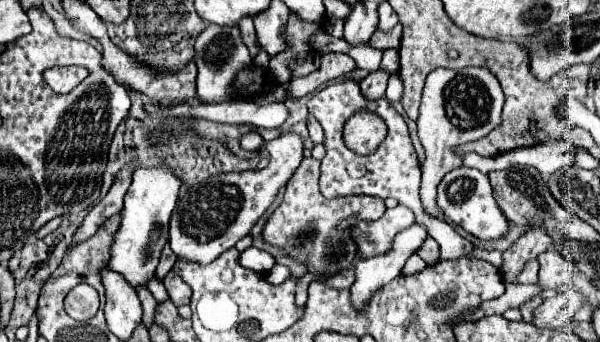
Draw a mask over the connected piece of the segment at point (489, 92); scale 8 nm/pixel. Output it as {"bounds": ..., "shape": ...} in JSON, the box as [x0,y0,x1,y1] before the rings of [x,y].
{"bounds":[417,67,505,217],"shape":[[[487,67],[435,69],[427,77],[417,119],[417,133],[427,155],[421,165],[421,205],[427,215],[441,217],[437,207],[437,185],[445,173],[449,173],[449,169],[461,167],[461,159],[453,153],[453,147],[477,141],[491,133],[501,123],[503,103],[505,95],[501,85]]]}

